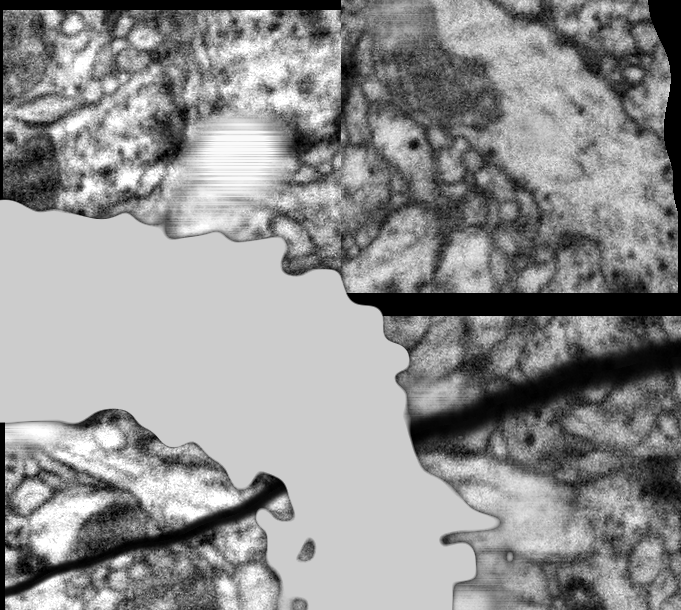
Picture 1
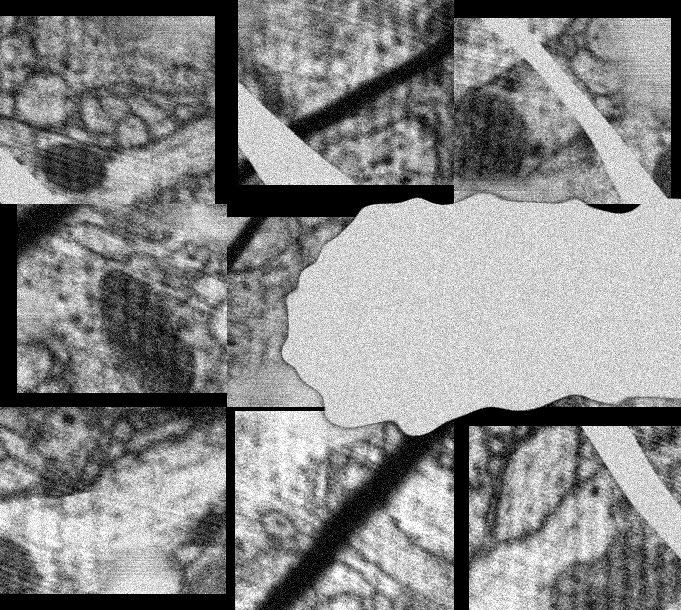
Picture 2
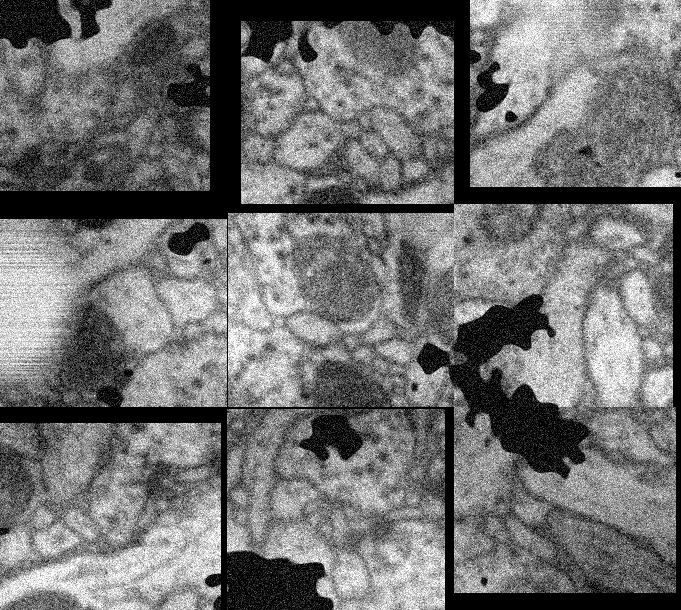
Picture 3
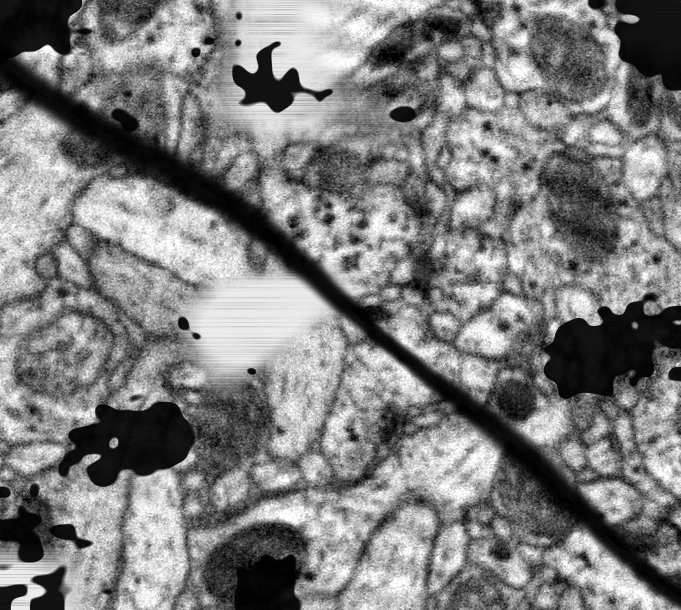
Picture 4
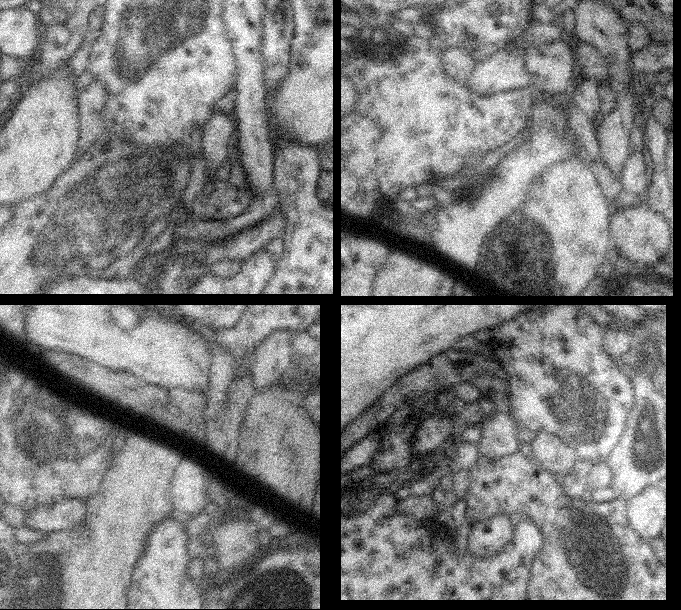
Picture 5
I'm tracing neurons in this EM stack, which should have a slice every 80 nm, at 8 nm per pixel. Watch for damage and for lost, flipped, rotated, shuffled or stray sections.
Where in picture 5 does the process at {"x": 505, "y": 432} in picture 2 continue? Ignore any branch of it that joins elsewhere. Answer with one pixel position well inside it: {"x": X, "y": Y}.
{"x": 17, "y": 32}

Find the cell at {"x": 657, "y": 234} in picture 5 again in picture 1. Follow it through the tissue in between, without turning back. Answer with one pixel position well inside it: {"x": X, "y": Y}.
{"x": 32, "y": 494}

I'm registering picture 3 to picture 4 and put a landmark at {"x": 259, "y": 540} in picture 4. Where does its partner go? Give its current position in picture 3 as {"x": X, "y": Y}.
{"x": 38, "y": 607}

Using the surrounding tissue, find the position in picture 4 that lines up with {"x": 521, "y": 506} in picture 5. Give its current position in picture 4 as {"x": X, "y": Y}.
{"x": 510, "y": 164}

